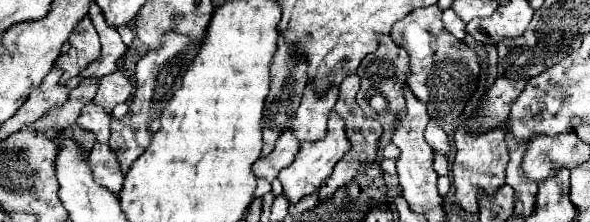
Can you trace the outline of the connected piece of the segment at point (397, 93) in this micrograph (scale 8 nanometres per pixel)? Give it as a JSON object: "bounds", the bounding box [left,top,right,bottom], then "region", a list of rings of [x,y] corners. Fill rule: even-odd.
{"bounds":[356,36,410,130],"region":[[[382,36],[378,50],[372,52],[372,54],[368,54],[368,56],[362,60],[362,64],[360,64],[358,72],[356,72],[356,74],[360,76],[360,80],[362,80],[360,92],[358,92],[358,96],[356,96],[356,102],[358,102],[358,106],[364,110],[364,114],[366,114],[368,118],[376,118],[376,120],[382,124],[384,130],[392,130],[392,128],[394,128],[394,122],[398,120],[398,114],[402,114],[402,110],[406,110],[402,86],[406,86],[406,80],[408,80],[408,76],[410,76],[410,68],[408,68],[408,66],[410,66],[408,54],[406,54],[402,48],[398,48],[398,46],[392,42],[390,36]],[[376,94],[384,96],[386,102],[388,102],[388,110],[386,110],[384,114],[376,112],[376,110],[370,106],[370,98],[376,96]]]}

